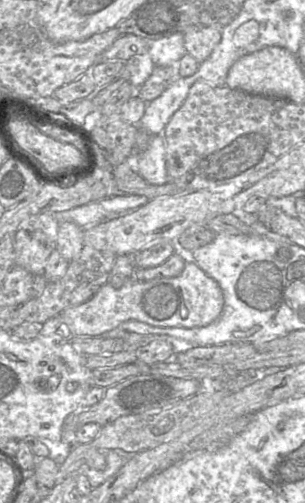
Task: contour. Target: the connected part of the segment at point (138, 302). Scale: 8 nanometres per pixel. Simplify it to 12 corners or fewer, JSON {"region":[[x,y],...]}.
{"region":[[196,263],[177,277],[108,282],[59,316],[74,335],[128,320],[203,327],[224,297]]}

